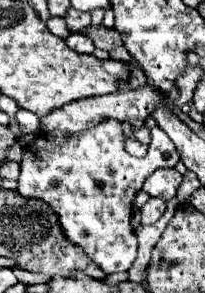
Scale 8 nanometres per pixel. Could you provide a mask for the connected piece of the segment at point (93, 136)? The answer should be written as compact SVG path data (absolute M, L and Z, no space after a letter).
M104 120L98 128L78 134L50 132L38 136L24 148L18 194L36 198L58 214L64 236L80 246L106 274L124 272L136 260L136 236L130 226L132 206L144 180L158 168L174 168L180 162L178 150L166 132L152 128L152 142L144 158L134 158L124 150L124 132L118 120Z

